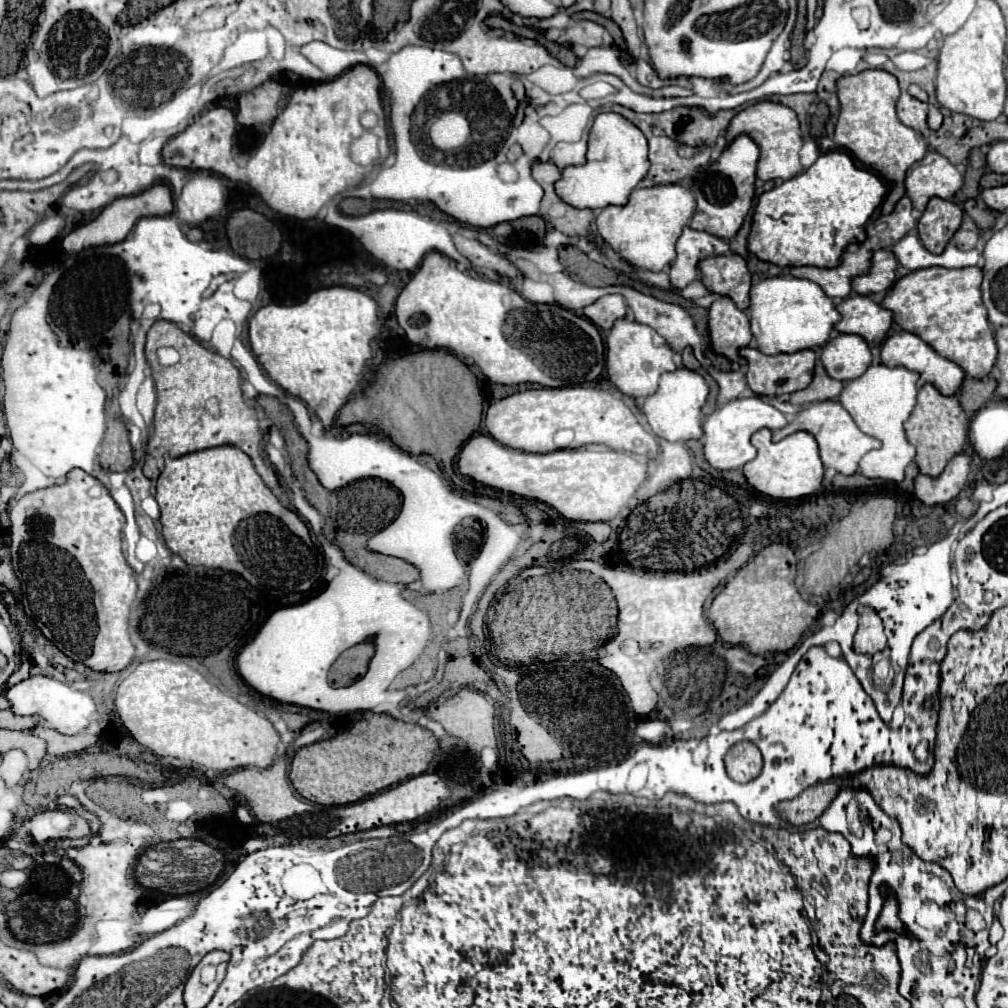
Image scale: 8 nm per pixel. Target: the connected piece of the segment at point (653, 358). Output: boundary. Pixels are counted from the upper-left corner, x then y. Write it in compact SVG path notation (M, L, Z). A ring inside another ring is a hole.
M618 319L614 327L610 329L606 337L606 371L610 381L630 397L648 397L656 391L660 375L666 371L674 371L674 359L672 359L672 349L668 343L648 325L642 325L638 321L628 321L628 319Z

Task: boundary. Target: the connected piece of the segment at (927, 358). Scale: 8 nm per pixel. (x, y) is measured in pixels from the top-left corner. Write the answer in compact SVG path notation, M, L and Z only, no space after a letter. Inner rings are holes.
M892 331L888 335L888 339L884 339L884 343L882 343L880 359L886 367L906 367L910 371L916 371L920 375L920 385L918 387L922 387L924 383L932 383L944 395L958 393L960 385L962 385L962 379L964 379L964 371L954 361L942 357L930 345L926 345L918 335L908 333L908 331Z

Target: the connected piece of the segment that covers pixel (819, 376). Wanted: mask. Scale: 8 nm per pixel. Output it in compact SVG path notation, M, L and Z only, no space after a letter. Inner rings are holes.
M818 361L812 383L806 389L802 389L802 391L794 391L790 395L790 403L794 403L794 405L806 405L806 403L814 403L814 401L826 401L826 399L838 397L840 391L842 391L842 381L832 379L824 371L822 363Z

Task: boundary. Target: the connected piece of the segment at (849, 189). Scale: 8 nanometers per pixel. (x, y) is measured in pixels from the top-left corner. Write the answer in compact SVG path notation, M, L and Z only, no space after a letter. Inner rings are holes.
M822 153L810 169L758 197L748 249L758 259L780 267L836 267L848 243L866 239L864 225L884 195L884 181L868 169L858 169L846 153Z

